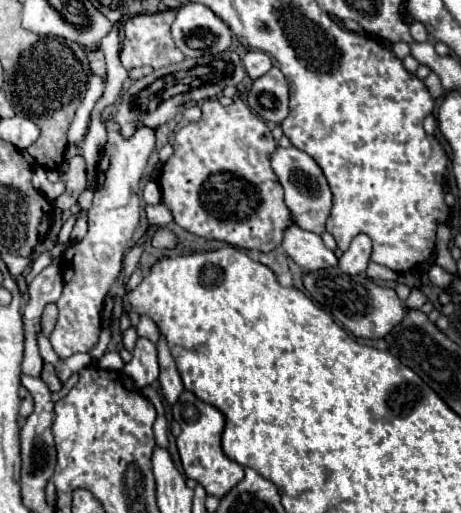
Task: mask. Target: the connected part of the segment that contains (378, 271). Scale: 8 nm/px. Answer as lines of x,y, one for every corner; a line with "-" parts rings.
370,263
368,269
366,269
368,277
372,277
374,281
396,281
398,279
398,273
392,273
388,267
384,265
378,265
378,263

